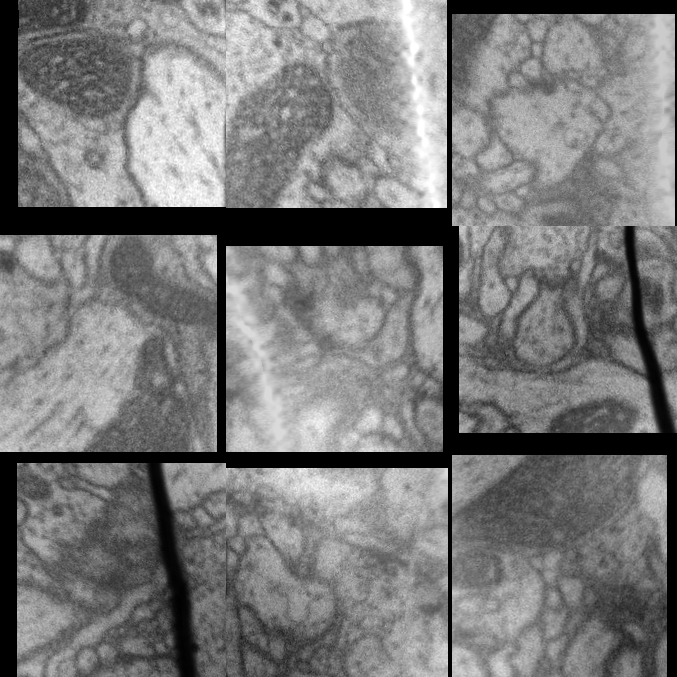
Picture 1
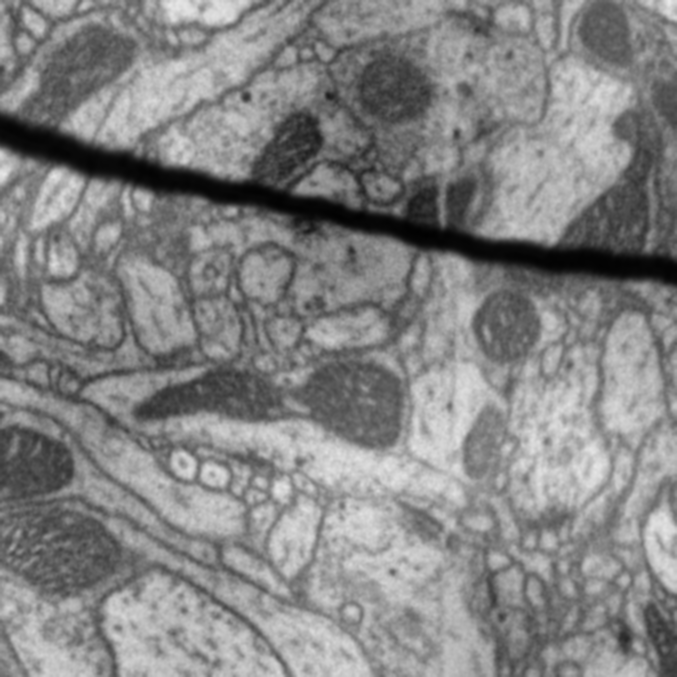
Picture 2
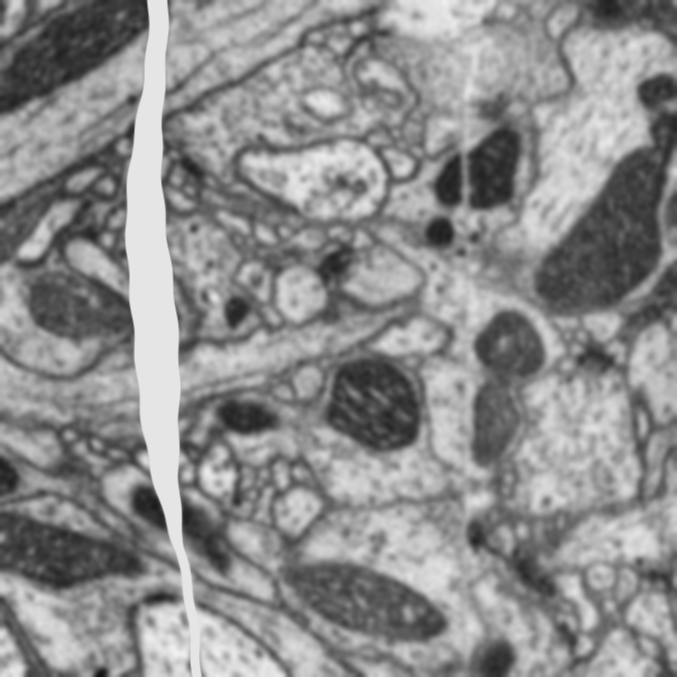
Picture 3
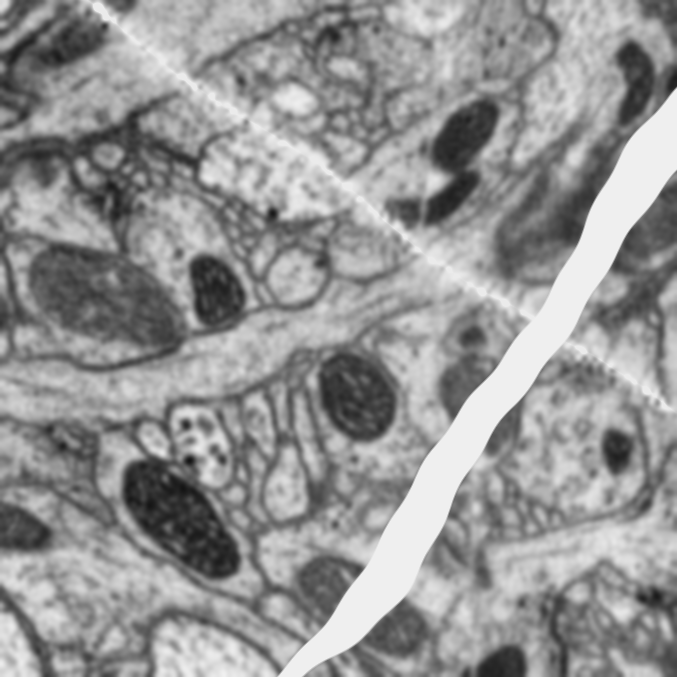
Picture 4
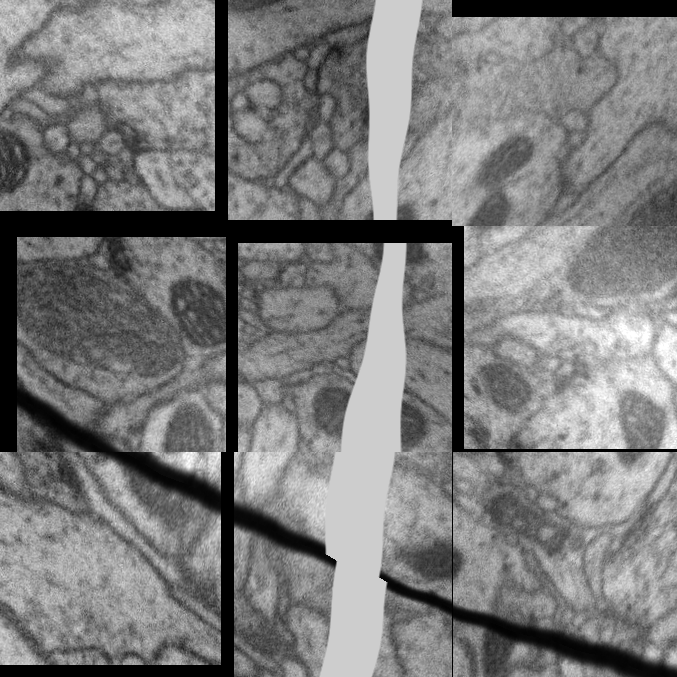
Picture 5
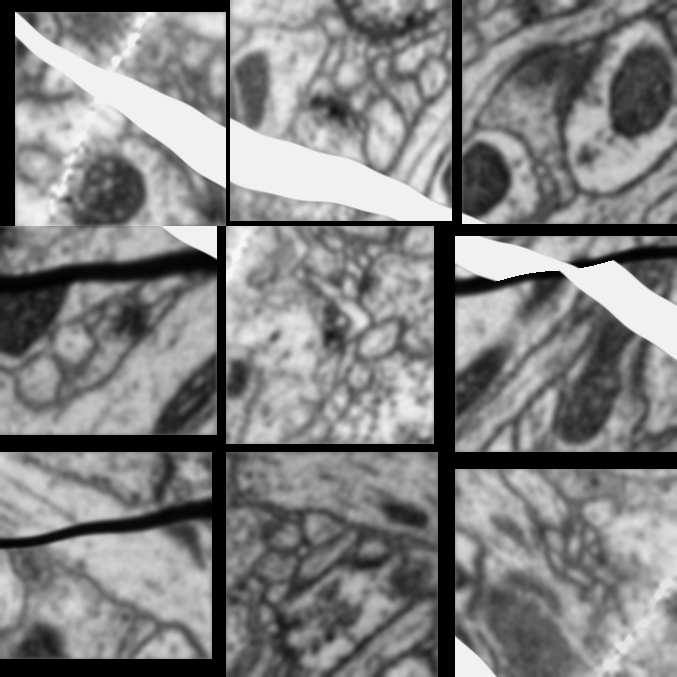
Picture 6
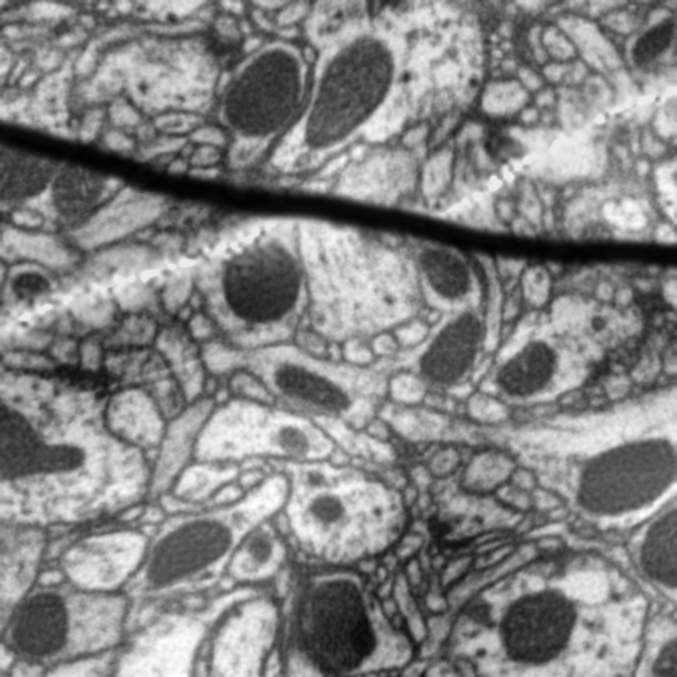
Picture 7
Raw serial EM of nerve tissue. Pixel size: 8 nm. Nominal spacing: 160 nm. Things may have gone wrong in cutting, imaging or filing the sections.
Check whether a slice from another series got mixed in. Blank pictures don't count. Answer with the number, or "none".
7

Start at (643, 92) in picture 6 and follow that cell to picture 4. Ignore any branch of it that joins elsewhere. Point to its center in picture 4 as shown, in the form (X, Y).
(151, 435)

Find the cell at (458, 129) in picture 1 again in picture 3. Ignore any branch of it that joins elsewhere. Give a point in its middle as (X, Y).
(301, 294)

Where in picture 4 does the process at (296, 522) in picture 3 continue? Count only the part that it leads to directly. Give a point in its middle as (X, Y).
(286, 494)

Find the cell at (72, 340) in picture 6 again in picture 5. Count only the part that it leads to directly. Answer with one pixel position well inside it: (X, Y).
(311, 636)

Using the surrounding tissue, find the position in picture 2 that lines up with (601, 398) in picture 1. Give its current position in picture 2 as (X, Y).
(131, 396)

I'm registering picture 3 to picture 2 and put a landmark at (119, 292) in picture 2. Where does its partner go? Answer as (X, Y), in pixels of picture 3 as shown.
(88, 315)

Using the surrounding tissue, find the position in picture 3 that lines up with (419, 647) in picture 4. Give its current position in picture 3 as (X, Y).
(402, 623)

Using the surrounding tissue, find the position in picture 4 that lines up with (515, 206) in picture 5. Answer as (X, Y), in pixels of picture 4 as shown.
(493, 152)

